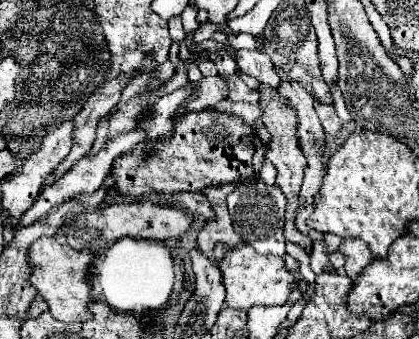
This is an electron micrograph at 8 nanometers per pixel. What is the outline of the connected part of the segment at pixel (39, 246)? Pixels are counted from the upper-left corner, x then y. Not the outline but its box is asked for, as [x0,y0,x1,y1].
[27,237,93,321]

